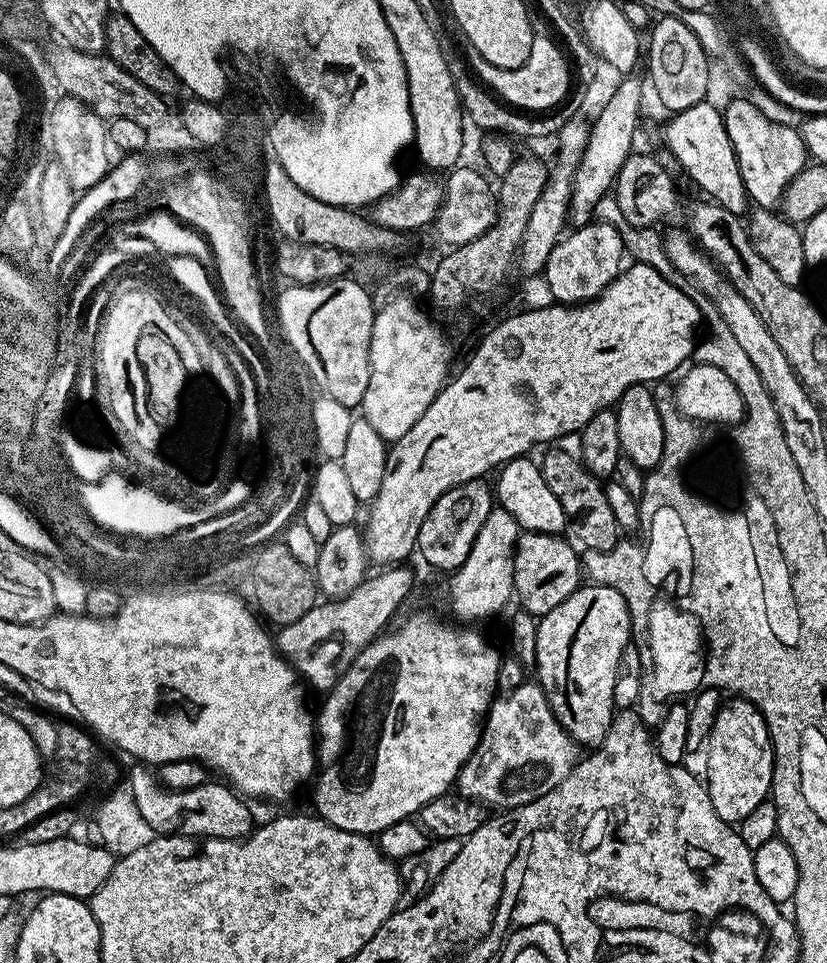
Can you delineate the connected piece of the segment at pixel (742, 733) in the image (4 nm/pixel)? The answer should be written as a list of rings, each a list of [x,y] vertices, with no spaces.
[[[732,698],[729,704],[724,704],[716,712],[716,717],[712,720],[712,733],[708,736],[708,780],[706,776],[706,787],[710,794],[710,802],[714,802],[714,810],[718,810],[718,818],[728,821],[729,824],[736,826],[742,821],[759,803],[767,801],[770,794],[768,791],[774,788],[772,782],[772,739],[768,736],[768,727],[762,718],[762,714],[753,704],[743,698]]]

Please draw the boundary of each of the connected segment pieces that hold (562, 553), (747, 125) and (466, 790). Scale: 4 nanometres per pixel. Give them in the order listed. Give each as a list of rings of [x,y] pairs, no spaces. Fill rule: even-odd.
[[[521,531],[516,540],[512,587],[519,607],[534,617],[541,617],[560,605],[581,583],[582,565],[578,552],[561,535]]]
[[[746,99],[738,100],[725,109],[724,125],[734,146],[743,188],[747,190],[749,199],[761,209],[775,209],[784,189],[807,165],[803,133],[797,128],[768,120],[752,101]]]
[[[525,682],[505,696],[497,695],[489,704],[482,724],[476,751],[462,766],[455,782],[459,795],[466,800],[474,800],[481,806],[494,808],[492,810],[514,809],[534,802],[542,794],[554,790],[554,786],[564,781],[571,774],[572,767],[578,763],[578,745],[570,738],[568,731],[557,722],[539,683]]]

